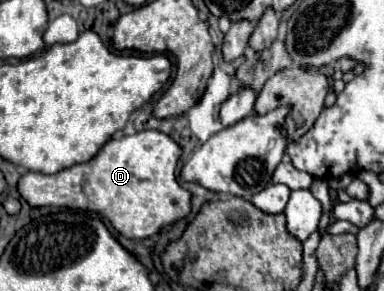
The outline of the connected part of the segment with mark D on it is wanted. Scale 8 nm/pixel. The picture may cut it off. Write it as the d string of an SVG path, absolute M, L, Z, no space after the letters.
M140 131L108 139L90 163L72 165L54 175L26 173L16 189L30 207L66 207L104 215L128 239L144 239L190 213L190 193L176 181L180 145L160 131Z

